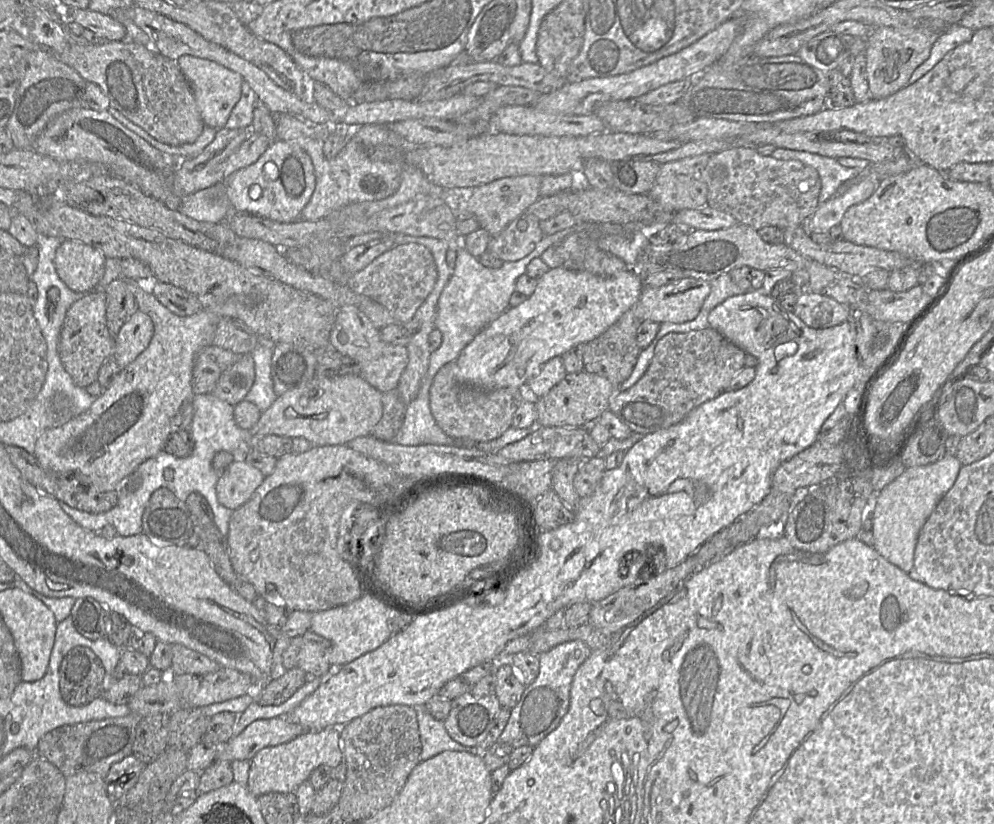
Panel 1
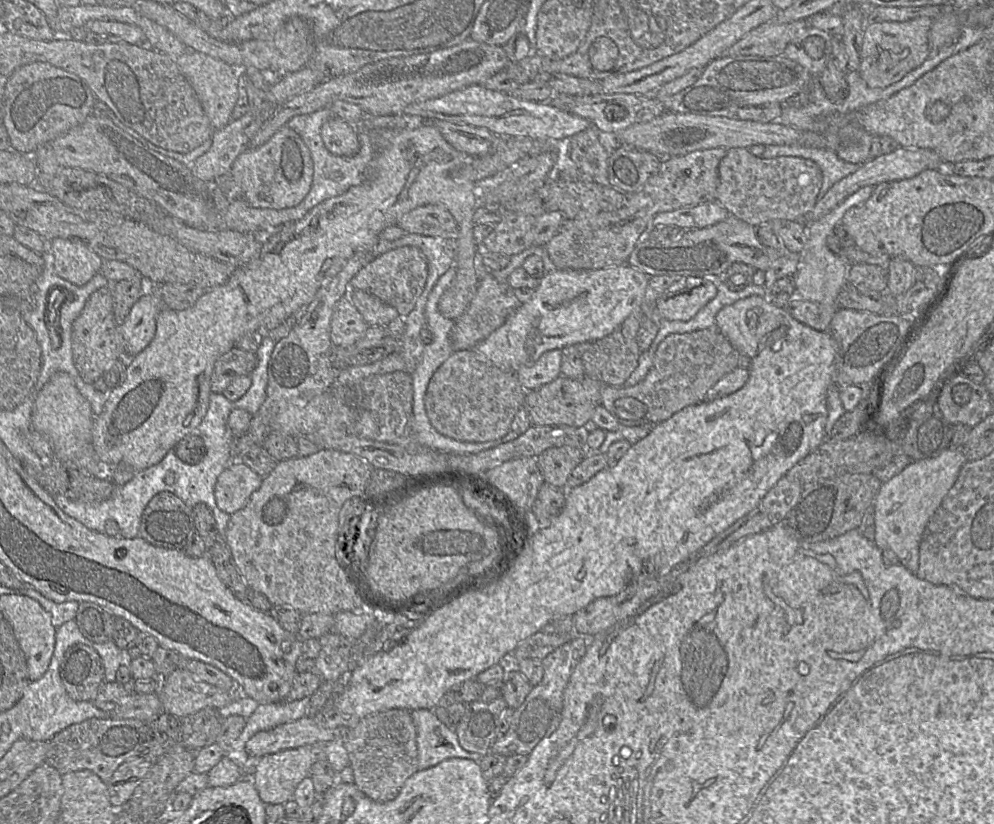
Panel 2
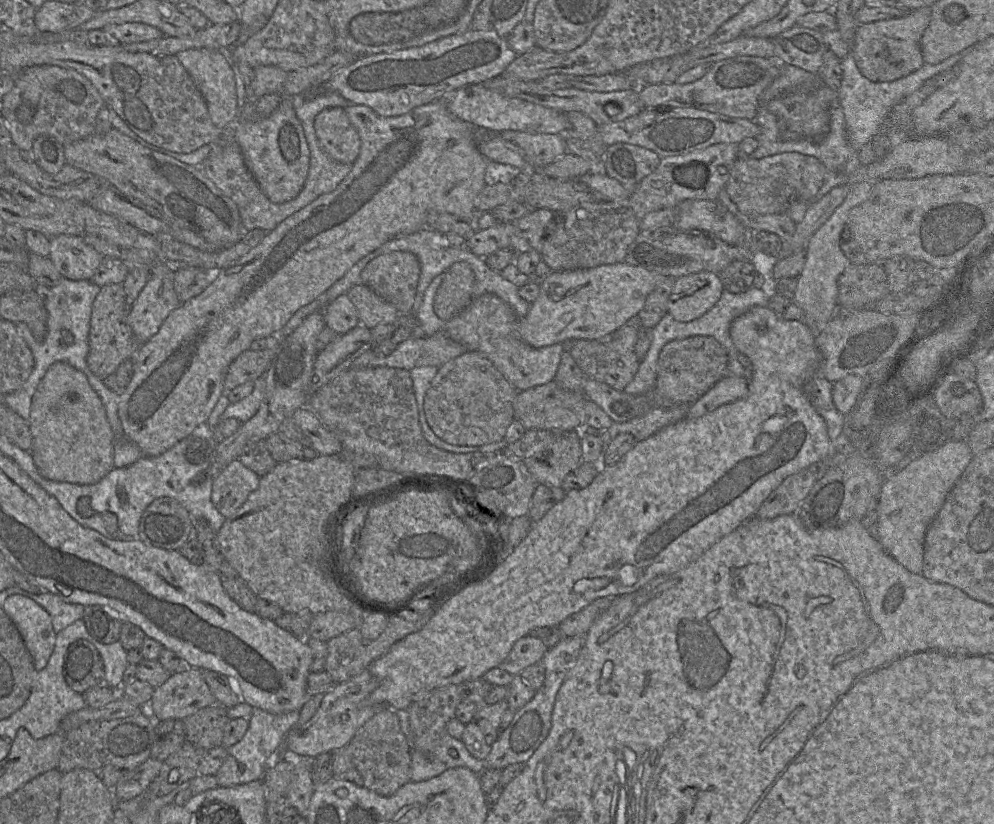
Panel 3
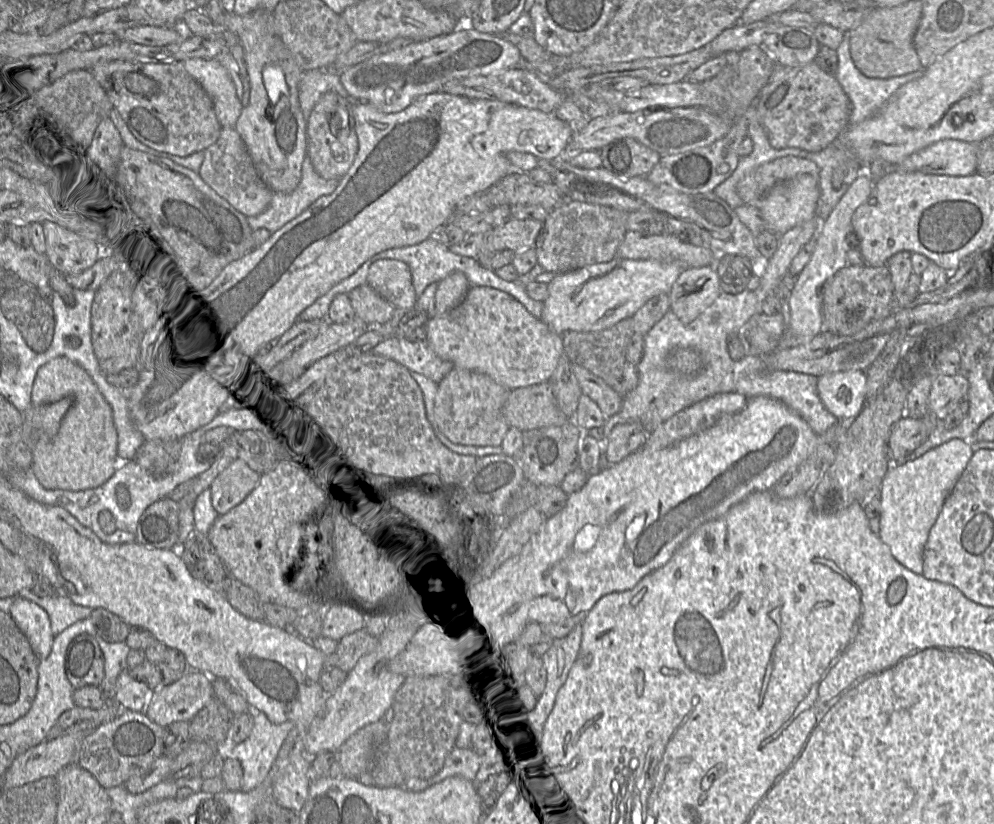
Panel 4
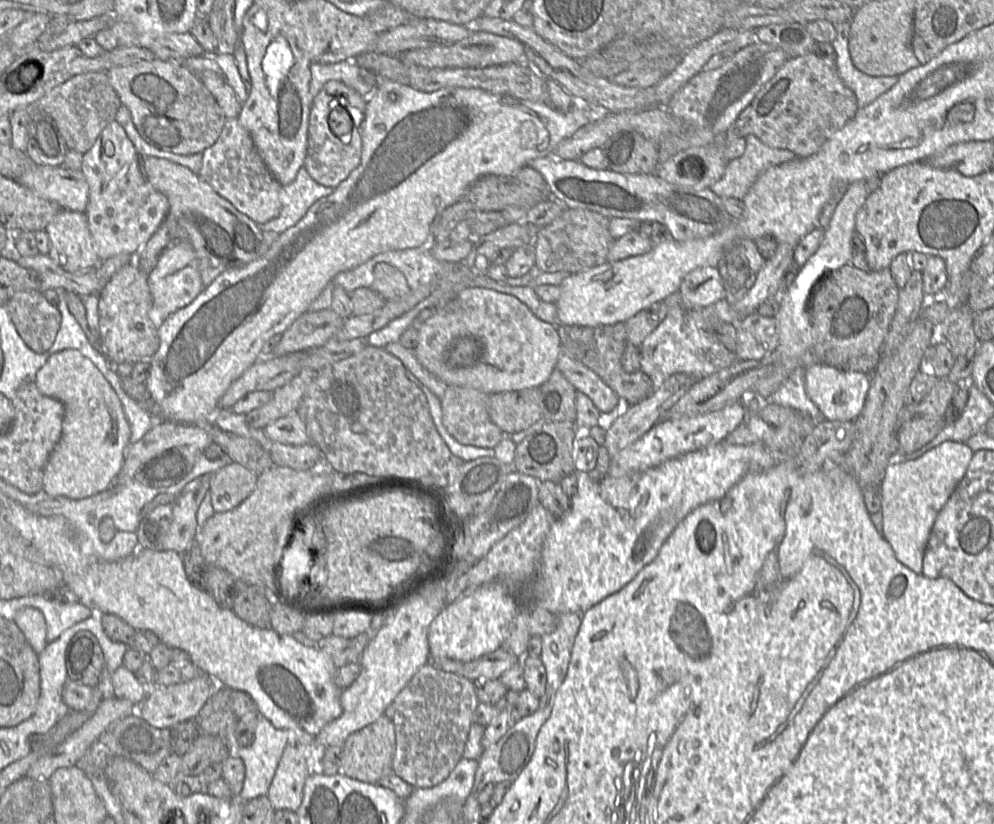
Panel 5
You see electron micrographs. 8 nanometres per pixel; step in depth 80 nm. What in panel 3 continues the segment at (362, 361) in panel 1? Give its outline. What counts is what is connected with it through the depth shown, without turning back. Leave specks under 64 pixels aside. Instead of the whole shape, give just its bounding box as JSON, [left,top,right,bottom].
[324,294,360,335]

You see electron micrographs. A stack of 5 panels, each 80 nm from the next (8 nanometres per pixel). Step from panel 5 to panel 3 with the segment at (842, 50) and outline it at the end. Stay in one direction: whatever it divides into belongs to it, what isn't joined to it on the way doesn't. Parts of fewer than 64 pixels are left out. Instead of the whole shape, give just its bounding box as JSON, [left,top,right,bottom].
[838,50,957,149]

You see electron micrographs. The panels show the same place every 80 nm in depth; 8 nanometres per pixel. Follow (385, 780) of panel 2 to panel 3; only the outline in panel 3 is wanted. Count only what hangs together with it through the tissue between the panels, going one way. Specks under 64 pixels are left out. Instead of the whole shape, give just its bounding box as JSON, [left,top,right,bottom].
[346,708,411,796]

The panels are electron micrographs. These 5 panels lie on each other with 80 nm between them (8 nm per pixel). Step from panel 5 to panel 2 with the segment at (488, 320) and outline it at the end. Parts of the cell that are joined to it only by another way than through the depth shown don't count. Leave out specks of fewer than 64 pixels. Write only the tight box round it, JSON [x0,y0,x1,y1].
[515,349,562,391]

